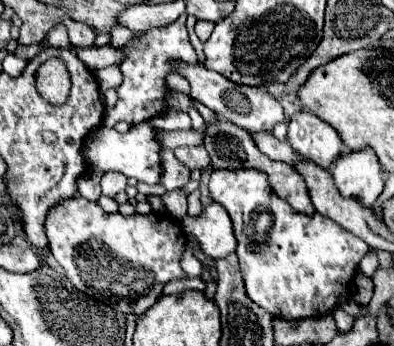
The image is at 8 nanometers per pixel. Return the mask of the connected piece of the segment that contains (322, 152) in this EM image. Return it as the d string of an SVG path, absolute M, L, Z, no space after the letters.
M307 110L289 118L287 140L295 152L321 168L329 168L343 154L343 140L337 130Z

